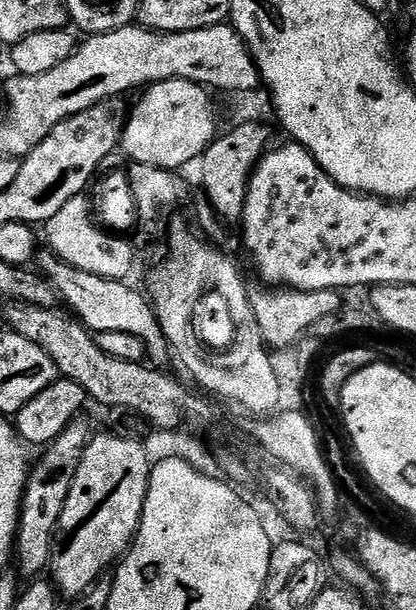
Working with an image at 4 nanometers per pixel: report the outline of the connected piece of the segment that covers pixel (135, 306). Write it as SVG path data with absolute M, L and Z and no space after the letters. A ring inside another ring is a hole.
M46 253L42 259L42 267L40 266L41 274L49 279L50 284L54 286L54 290L58 292L59 300L63 304L67 303L71 307L73 318L77 319L83 327L91 332L107 331L108 333L132 333L136 337L140 337L140 341L146 347L146 359L151 364L162 365L166 358L171 358L172 348L167 343L162 326L158 323L158 314L154 311L154 304L150 302L145 294L142 295L138 291L133 291L129 287L129 282L121 279L105 279L104 277L96 277L92 273L84 273L78 271L74 267L62 262L57 255Z

